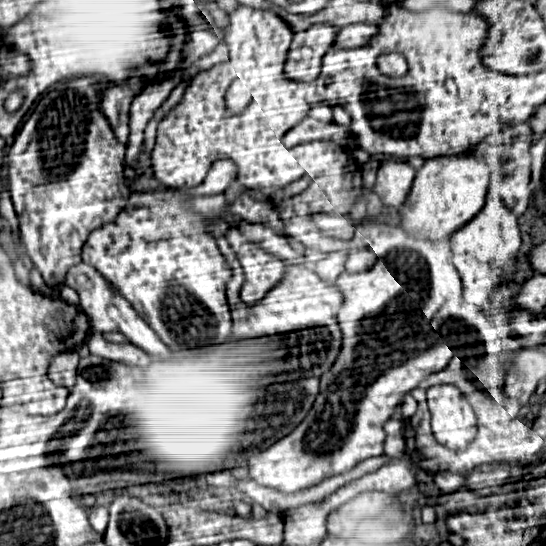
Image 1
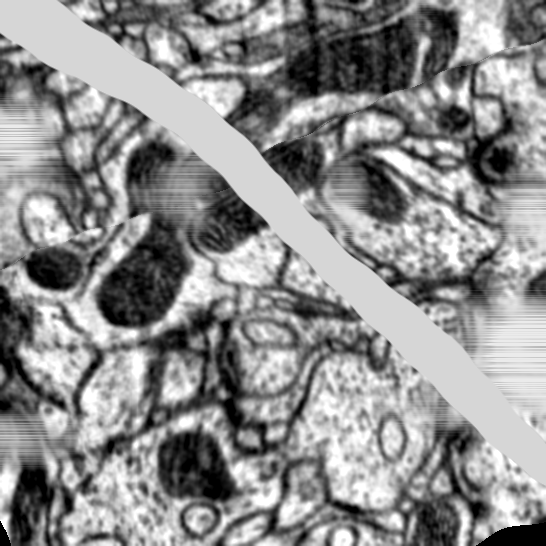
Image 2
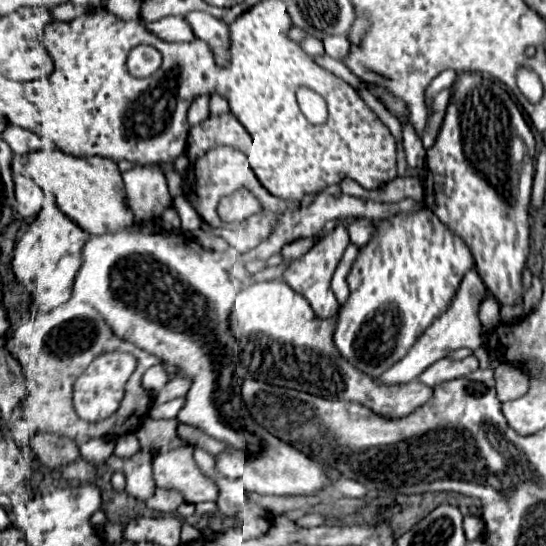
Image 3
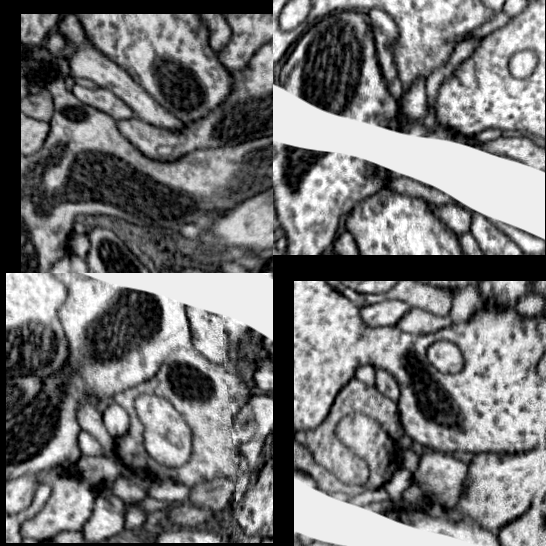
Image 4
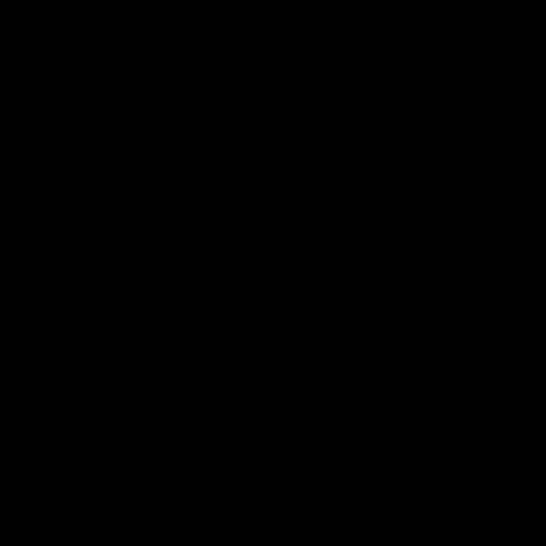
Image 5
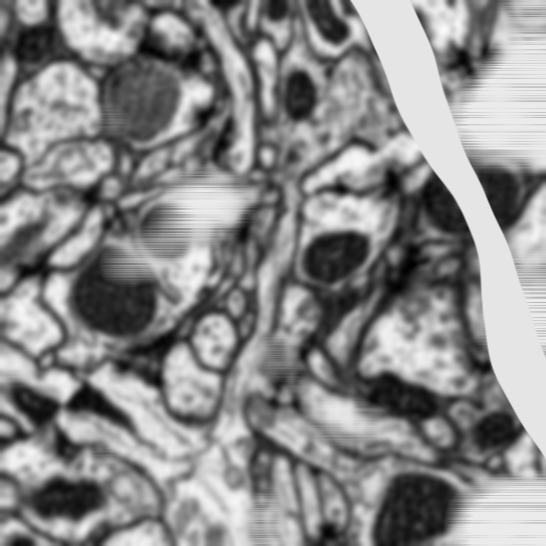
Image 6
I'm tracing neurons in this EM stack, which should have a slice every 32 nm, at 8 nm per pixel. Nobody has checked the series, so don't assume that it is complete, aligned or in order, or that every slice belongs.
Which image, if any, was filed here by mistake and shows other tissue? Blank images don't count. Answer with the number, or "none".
6

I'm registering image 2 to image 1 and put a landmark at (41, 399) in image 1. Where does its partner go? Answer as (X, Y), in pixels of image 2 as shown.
(497, 74)

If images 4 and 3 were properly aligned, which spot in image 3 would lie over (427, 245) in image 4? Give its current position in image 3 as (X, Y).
(391, 266)

